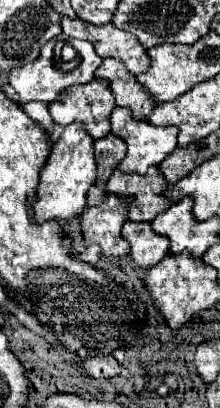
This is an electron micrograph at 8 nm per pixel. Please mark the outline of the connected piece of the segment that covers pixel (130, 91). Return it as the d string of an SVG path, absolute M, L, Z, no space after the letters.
M111 57L103 59L95 77L109 79L117 105L133 109L133 117L137 117L139 121L147 121L147 117L153 113L157 105L155 97L151 97L151 93L137 81L137 77L129 73L123 61Z

